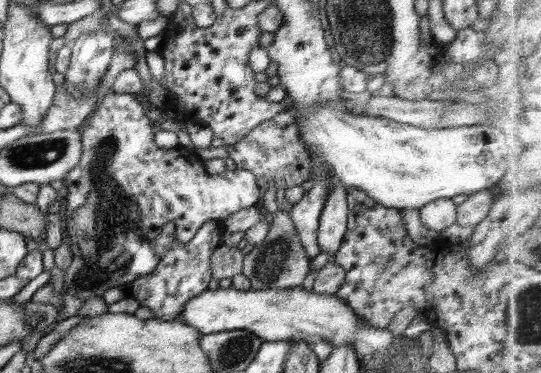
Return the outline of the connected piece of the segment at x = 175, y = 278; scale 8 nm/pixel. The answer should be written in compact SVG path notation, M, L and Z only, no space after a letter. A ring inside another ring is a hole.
M216 220L205 222L185 245L174 244L174 232L173 223L165 223L160 228L157 238L152 242L152 249L159 257L159 264L149 274L137 277L128 286L128 295L137 299L140 306L150 308L155 320L175 320L188 300L209 288L209 280L212 277L211 255L218 246L222 245L224 230Z

